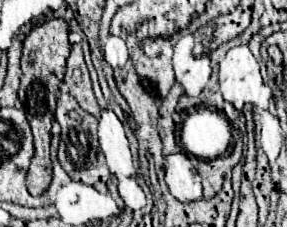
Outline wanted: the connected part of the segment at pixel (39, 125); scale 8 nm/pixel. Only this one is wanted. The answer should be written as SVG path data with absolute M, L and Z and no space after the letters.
M50 19L38 27L34 27L28 37L24 39L22 49L22 77L20 77L20 89L18 97L24 105L24 111L28 115L28 123L32 127L34 135L34 157L28 169L26 187L30 195L42 195L52 179L52 163L50 163L50 127L54 121L54 109L56 109L56 97L58 87L64 79L66 71L66 59L70 53L70 41L68 41L68 23L64 19Z

